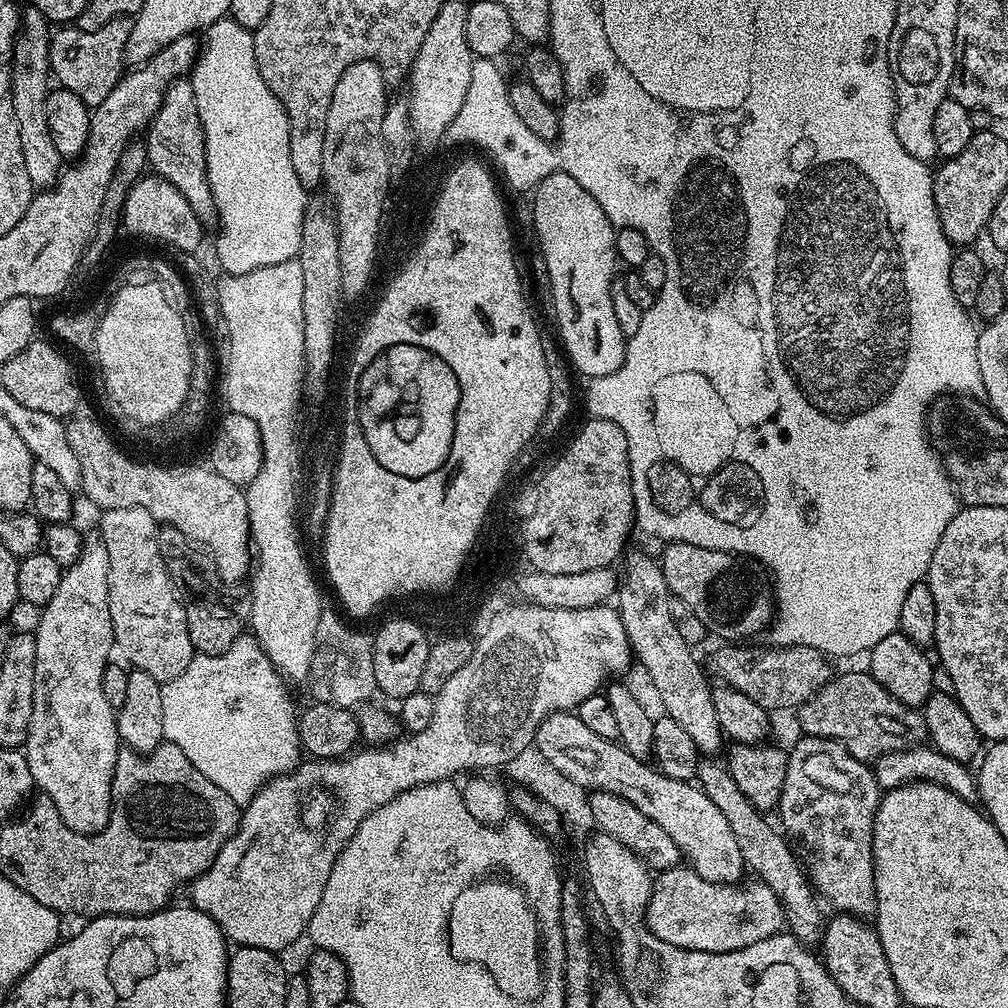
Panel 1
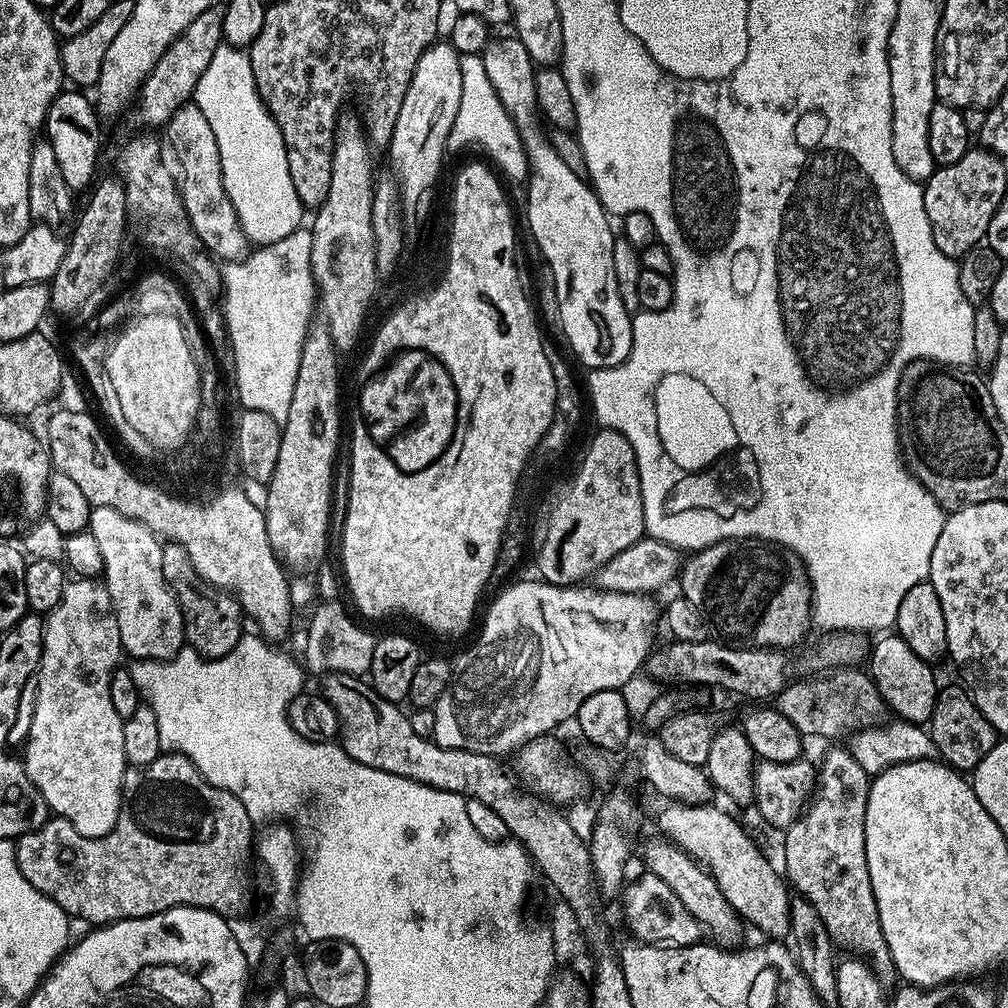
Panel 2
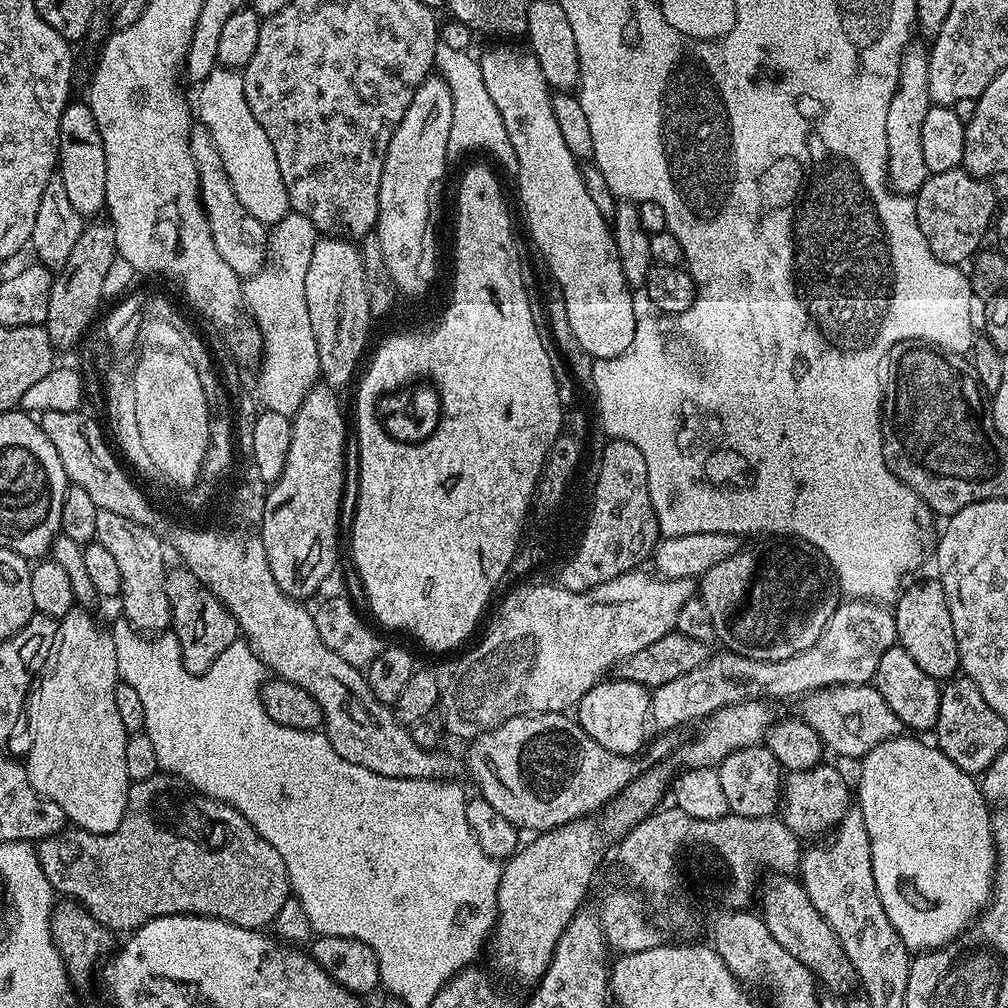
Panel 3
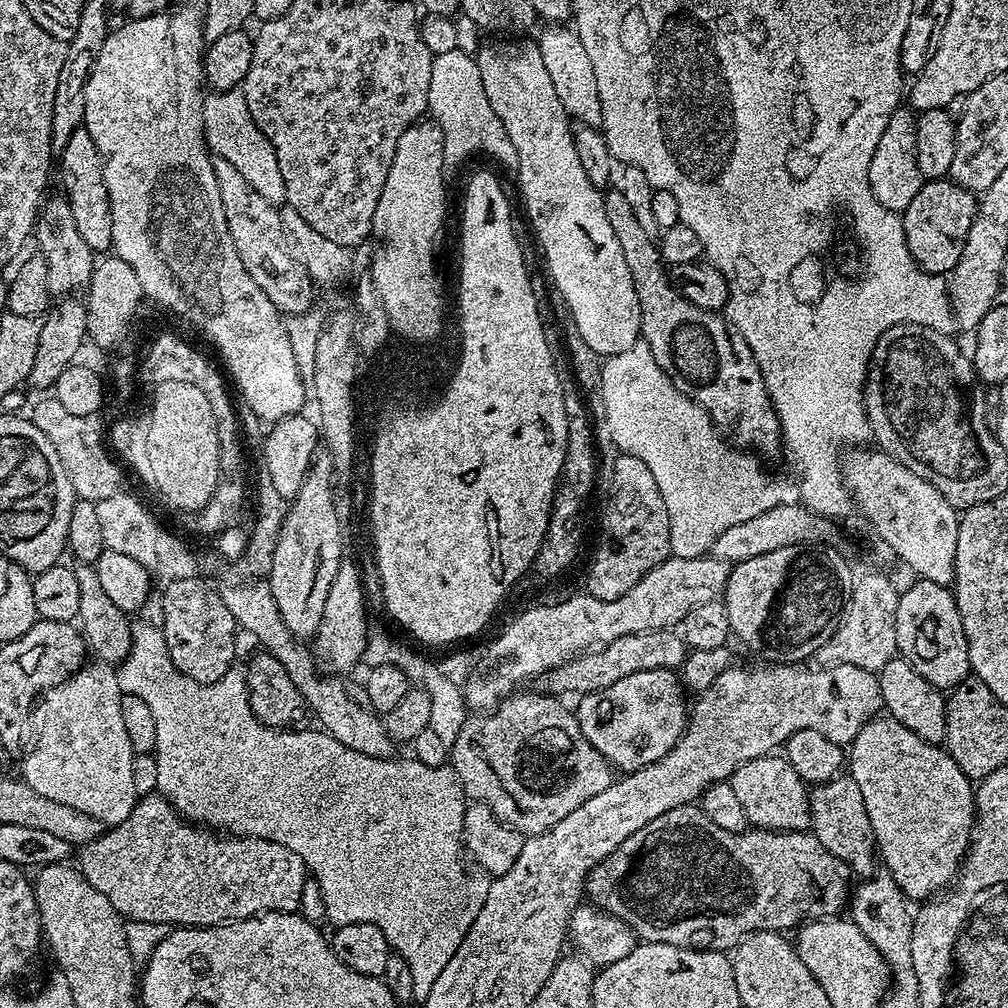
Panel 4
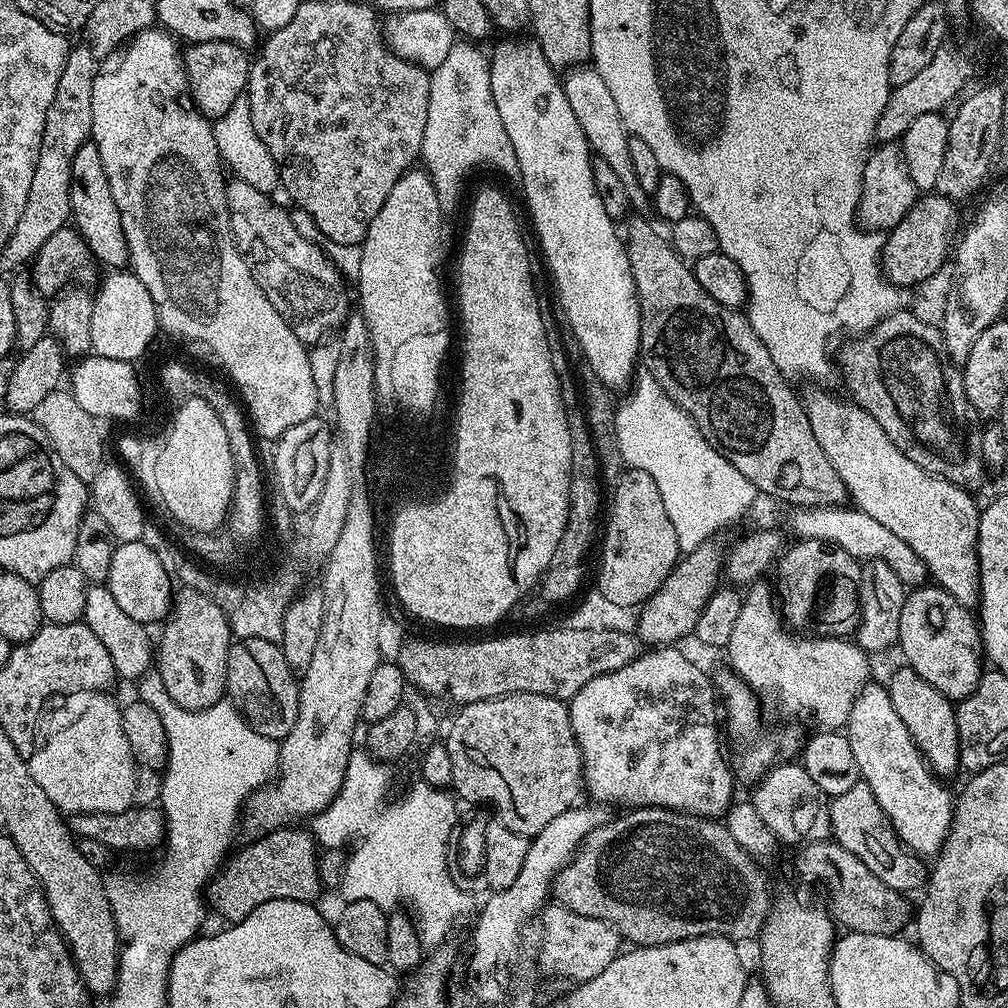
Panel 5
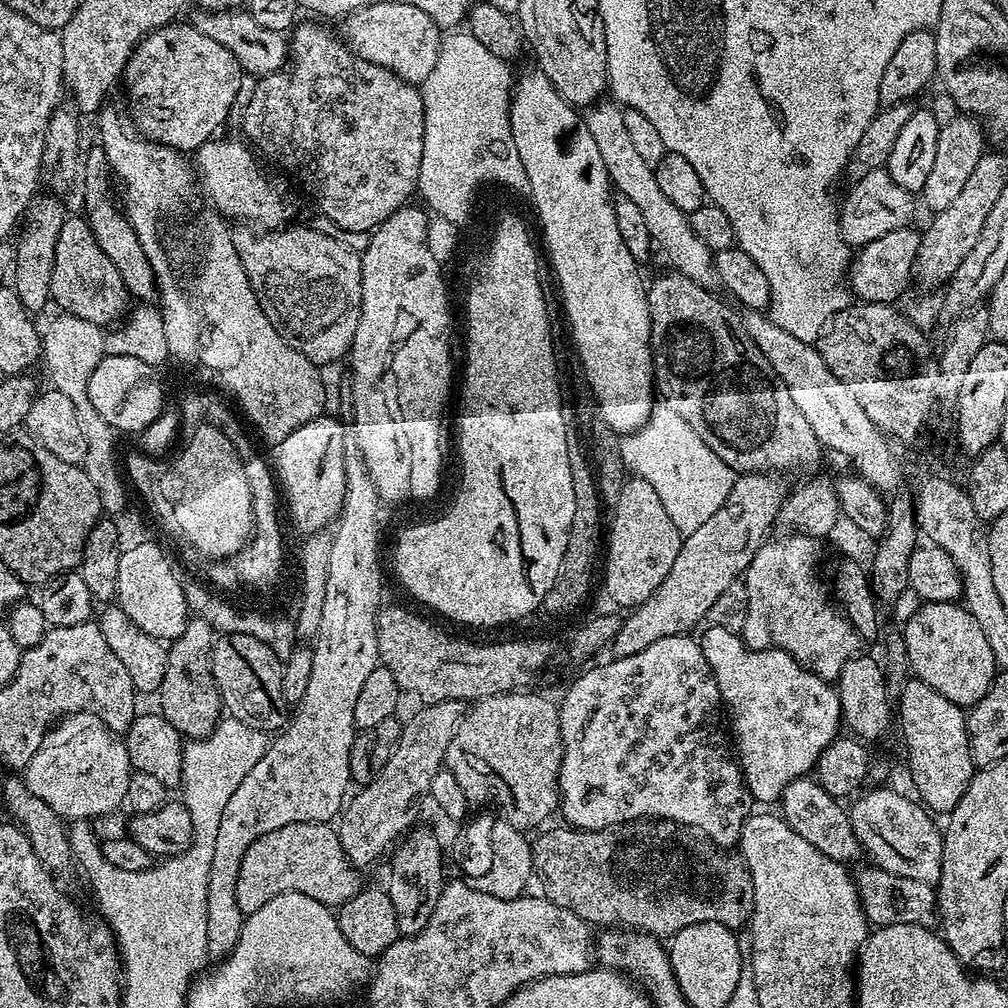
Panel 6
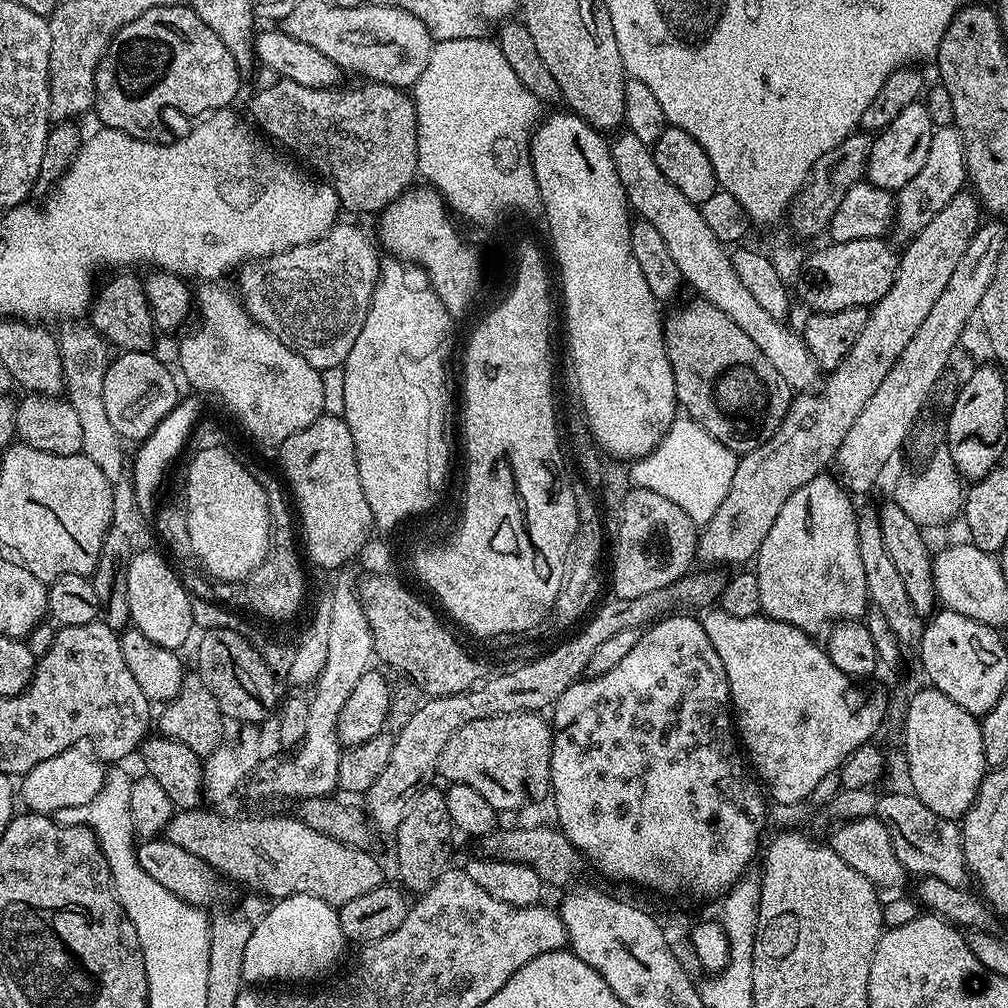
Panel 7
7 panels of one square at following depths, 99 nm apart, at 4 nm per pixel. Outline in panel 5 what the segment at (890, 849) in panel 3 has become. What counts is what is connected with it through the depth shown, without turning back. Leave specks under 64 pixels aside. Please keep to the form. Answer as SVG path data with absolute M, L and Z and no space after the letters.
M883 683L865 684L858 698L854 698L846 735L858 762L860 778L870 786L901 844L921 858L935 857L952 826L954 792L925 762L914 738L910 738L910 730L898 718Z

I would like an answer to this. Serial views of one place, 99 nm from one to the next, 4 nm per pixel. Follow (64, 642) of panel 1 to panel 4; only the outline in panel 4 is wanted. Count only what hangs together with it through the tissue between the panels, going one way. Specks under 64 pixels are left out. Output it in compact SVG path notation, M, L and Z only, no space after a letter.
M85 663L66 682L43 693L44 721L40 724L32 753L23 757L22 779L28 787L42 794L42 798L62 802L62 806L70 806L73 810L82 810L82 814L90 814L90 818L98 818L106 826L120 824L130 818L130 810L134 810L138 799L134 790L134 753L130 738L126 738L126 726L122 723L121 695L113 665Z

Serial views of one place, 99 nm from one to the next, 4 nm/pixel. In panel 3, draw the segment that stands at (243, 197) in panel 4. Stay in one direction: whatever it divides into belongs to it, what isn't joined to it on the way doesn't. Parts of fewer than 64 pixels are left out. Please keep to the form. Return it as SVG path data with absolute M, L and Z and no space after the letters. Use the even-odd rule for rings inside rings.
M203 126L193 127L188 133L190 142L190 154L194 154L194 162L198 166L198 176L200 178L200 199L204 202L204 212L208 215L210 231L214 234L216 249L226 258L226 262L235 265L236 247L240 248L260 248L266 244L265 225L257 220L245 218L246 213L236 200L234 186L230 186L230 178L222 166L222 154L218 154L218 146L214 146L214 138L210 138L210 130ZM244 219L240 224L240 229L236 232L236 220ZM264 232L264 233L263 233Z

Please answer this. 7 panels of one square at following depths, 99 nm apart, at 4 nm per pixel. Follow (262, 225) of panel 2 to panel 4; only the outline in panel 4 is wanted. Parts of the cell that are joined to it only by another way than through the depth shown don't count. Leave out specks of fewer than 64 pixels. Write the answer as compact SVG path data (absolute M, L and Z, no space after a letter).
M231 88L225 92L213 91L204 96L202 110L204 123L204 141L207 142L212 156L221 156L254 186L266 202L280 206L286 201L286 182L282 182L282 169L278 167L278 158L274 154L274 146L258 130L254 118L250 118L250 106L246 106L246 98L240 88Z

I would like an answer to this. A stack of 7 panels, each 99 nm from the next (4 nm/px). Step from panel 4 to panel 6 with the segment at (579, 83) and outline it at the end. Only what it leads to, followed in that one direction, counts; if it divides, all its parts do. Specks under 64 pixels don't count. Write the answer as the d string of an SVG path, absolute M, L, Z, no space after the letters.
M597 102L591 105L583 113L582 119L598 146L598 154L602 154L602 162L608 171L611 187L616 192L626 194L626 198L630 198L630 202L634 202L634 206L642 210L644 228L656 239L657 246L672 263L669 265L686 278L707 285L708 279L713 279L714 276L714 253L692 229L689 213L678 210L678 206L674 206L674 202L670 202L670 198L662 194L653 165L648 164L634 147L633 129L628 128L628 120L624 117L625 109L616 102L604 103Z

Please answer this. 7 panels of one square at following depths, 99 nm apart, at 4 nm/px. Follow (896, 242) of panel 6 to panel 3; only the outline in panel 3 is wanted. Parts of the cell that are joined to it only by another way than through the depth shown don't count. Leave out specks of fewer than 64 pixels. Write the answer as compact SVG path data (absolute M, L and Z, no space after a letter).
M963 167L945 172L934 172L915 194L918 226L934 250L934 258L943 264L963 265L981 251L984 235L989 235L998 212L996 192L987 179L972 176Z

